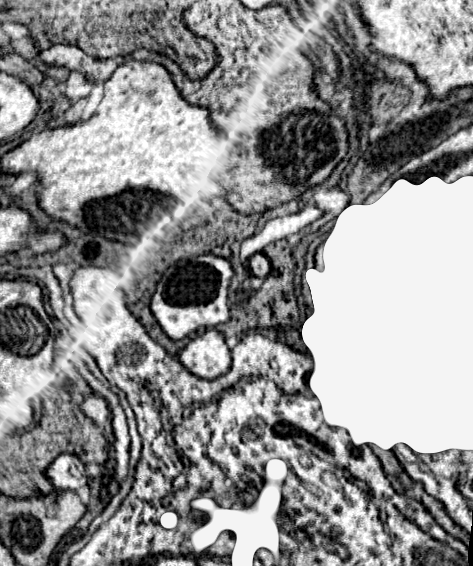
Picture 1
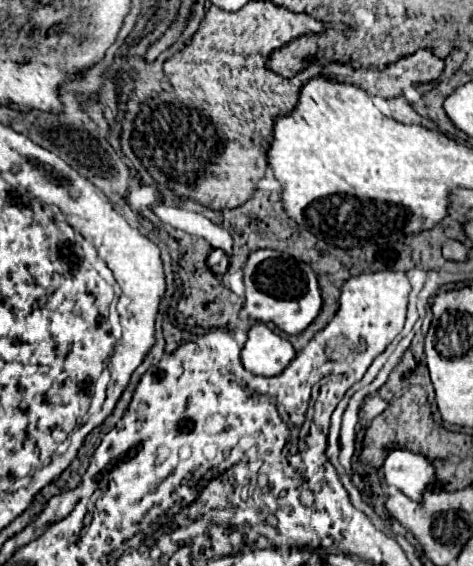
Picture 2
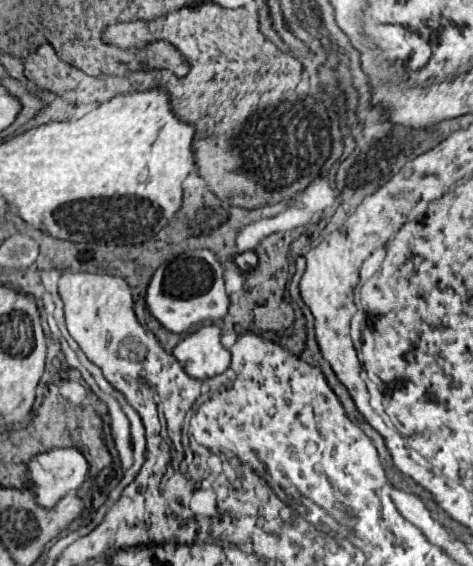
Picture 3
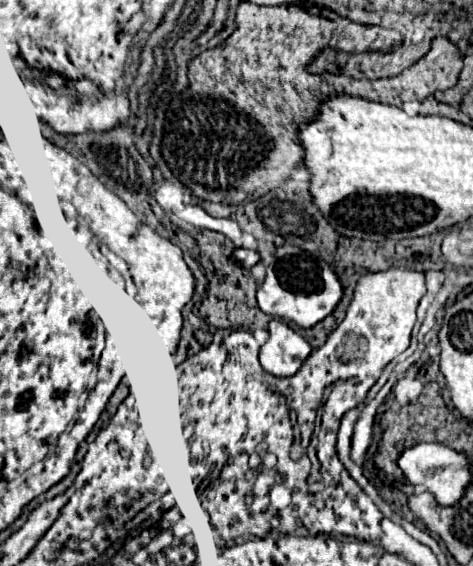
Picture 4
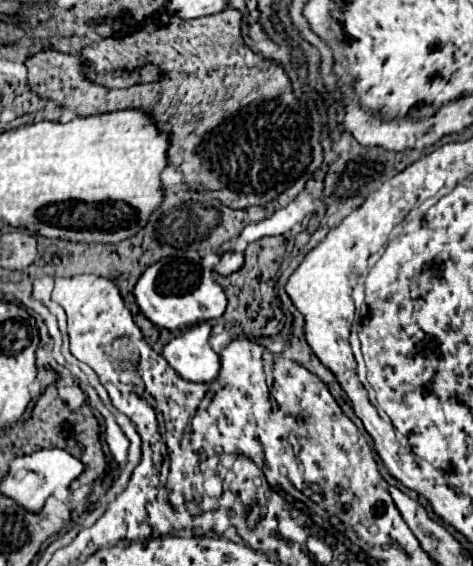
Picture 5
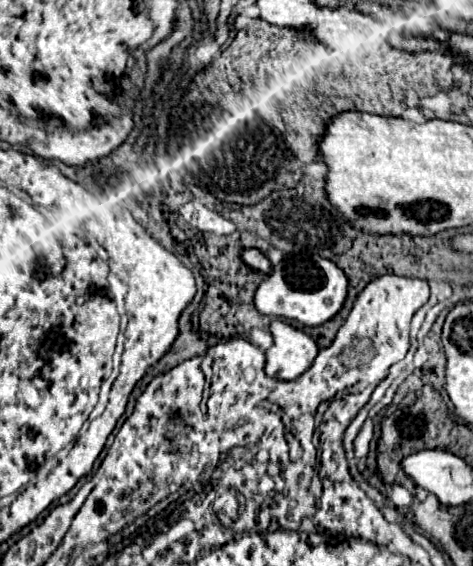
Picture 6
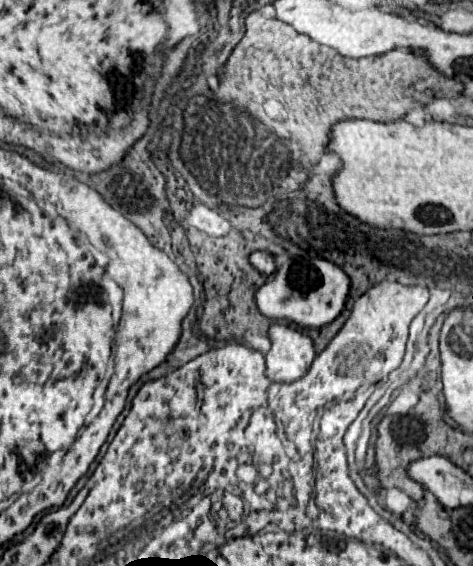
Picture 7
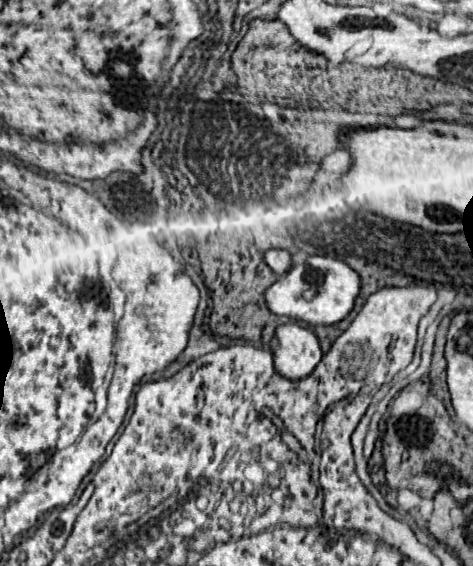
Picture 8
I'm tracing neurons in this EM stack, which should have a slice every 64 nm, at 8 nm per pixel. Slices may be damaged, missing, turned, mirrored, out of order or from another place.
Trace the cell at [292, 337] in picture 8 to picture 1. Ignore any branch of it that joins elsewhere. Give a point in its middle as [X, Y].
[207, 357]

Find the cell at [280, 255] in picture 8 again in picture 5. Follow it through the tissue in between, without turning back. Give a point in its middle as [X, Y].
[229, 263]

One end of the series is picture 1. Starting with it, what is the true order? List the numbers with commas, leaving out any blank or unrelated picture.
1, 2, 3, 4, 5, 6, 7, 8

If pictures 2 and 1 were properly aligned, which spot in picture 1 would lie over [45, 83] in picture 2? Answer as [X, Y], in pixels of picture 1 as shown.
[423, 88]

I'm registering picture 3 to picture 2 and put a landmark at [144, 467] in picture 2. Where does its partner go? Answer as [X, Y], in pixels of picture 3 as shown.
[328, 467]

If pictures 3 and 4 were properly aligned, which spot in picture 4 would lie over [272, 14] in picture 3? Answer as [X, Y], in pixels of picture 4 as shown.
[212, 10]

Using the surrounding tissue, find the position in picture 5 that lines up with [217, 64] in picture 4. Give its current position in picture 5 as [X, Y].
[266, 68]

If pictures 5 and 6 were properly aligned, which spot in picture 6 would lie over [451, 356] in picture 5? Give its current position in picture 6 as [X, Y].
[26, 353]

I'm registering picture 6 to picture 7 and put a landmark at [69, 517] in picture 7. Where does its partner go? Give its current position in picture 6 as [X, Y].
[74, 514]

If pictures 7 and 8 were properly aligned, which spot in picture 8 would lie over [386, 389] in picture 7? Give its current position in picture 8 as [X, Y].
[391, 388]

